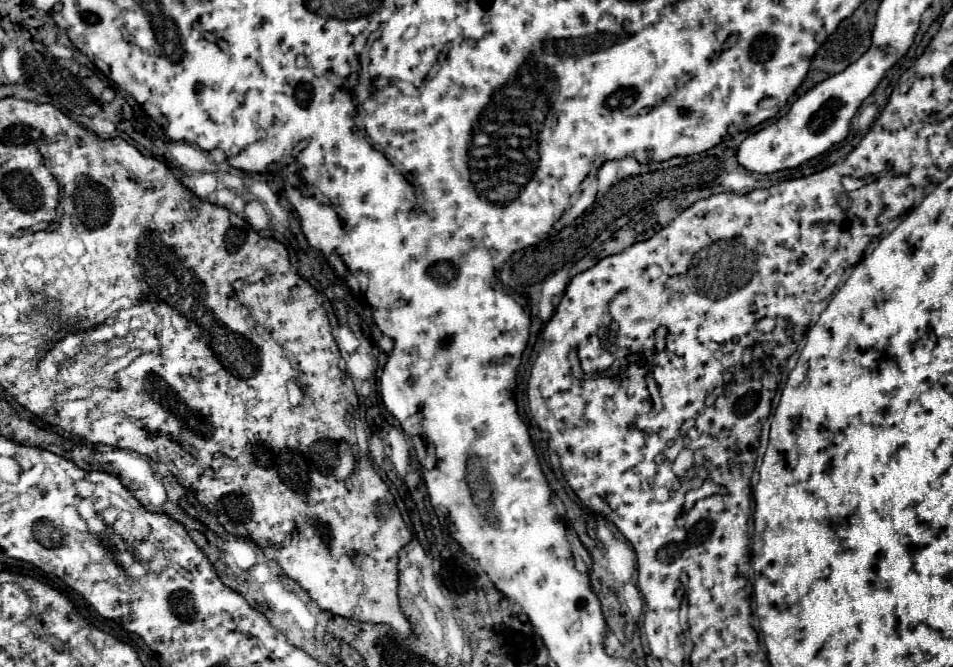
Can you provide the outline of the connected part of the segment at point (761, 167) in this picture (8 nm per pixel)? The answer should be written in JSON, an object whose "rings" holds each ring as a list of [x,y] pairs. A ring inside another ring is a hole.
{"rings":[[[871,49],[867,51],[867,55],[863,55],[859,61],[855,61],[853,65],[849,65],[843,73],[837,73],[835,77],[829,77],[827,81],[815,85],[811,91],[807,91],[805,95],[801,95],[789,109],[787,115],[783,115],[781,119],[777,119],[773,125],[767,125],[765,129],[749,135],[737,151],[737,159],[739,163],[753,173],[775,173],[775,171],[783,171],[783,169],[795,169],[803,163],[807,163],[809,159],[825,153],[831,145],[841,143],[847,135],[849,135],[849,125],[853,115],[857,113],[857,109],[861,107],[861,103],[873,93],[873,89],[879,85],[879,81],[883,79],[885,71],[891,67],[891,63],[885,63],[883,59],[887,57],[879,57],[879,55],[871,55]]]}

